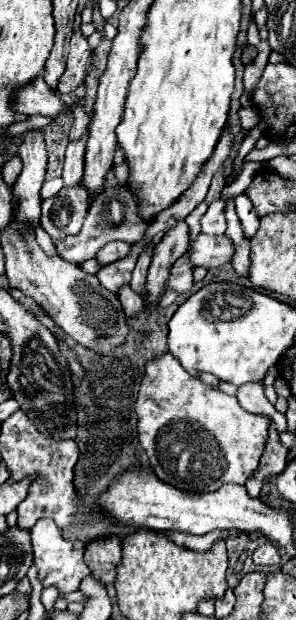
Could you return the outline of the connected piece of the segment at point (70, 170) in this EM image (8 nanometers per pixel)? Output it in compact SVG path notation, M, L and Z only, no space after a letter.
M88 132L76 140L70 142L66 146L66 160L64 160L64 184L66 186L74 186L82 180L82 172L84 172L84 152L86 152L86 136Z

